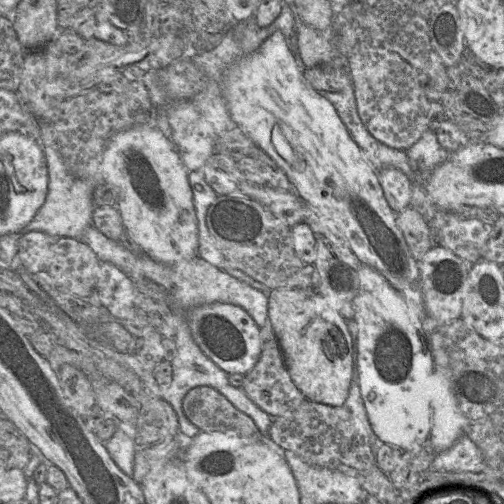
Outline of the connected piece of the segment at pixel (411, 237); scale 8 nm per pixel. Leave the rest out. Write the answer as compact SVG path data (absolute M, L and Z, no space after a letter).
M411 207L396 214L396 222L413 258L419 262L432 248L432 234L428 222Z

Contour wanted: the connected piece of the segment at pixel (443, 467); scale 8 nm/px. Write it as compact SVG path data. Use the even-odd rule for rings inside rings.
M465 434L452 447L437 452L431 464L431 469L438 471L470 471L483 472L484 455L477 445Z

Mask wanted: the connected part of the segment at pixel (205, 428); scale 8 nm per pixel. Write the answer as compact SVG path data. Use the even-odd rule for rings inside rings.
M211 386L190 389L183 399L183 411L200 432L223 432L262 440L254 421Z

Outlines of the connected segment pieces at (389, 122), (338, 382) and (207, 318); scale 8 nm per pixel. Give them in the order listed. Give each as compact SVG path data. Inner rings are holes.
M360 44L347 63L358 115L369 133L390 148L406 151L429 129L430 101L416 71L398 54L373 44Z
M299 288L273 289L269 293L268 323L282 351L290 377L307 400L343 406L352 380L352 342L347 321L320 294L305 293Z
M213 303L187 312L192 336L202 352L227 374L246 375L261 354L260 327L243 308L228 303Z

